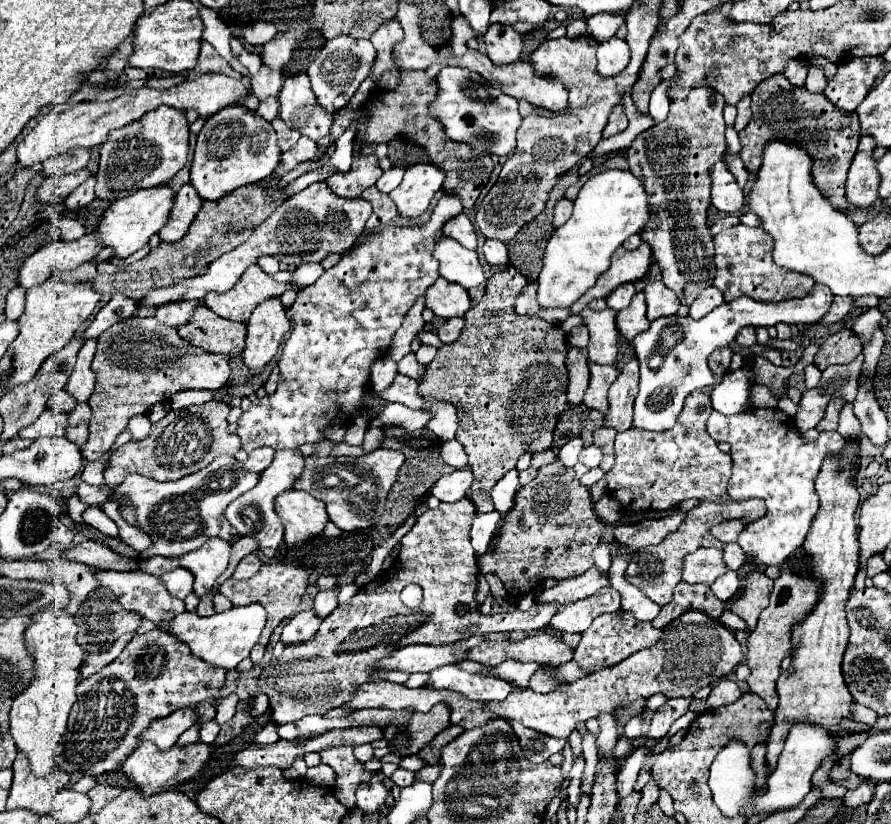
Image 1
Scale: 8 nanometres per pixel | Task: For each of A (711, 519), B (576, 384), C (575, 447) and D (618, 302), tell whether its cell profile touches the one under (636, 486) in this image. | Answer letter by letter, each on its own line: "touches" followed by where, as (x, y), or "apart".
A: touches (711, 500)
B: apart
C: apart
D: apart

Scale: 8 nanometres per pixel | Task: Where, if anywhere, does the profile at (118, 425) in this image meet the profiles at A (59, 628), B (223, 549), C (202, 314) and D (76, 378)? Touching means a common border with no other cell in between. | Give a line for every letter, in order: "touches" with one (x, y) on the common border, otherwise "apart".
A: apart
B: apart
C: touches (199, 346)
D: touches (92, 369)

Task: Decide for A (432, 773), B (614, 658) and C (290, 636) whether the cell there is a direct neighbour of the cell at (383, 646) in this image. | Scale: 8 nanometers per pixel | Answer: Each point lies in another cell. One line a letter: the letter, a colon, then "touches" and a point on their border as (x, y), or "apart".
A: apart
B: apart
C: touches (308, 639)

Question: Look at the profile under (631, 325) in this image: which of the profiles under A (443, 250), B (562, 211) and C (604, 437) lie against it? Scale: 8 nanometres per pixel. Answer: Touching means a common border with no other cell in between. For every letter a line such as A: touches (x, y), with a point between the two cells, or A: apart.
A: apart
B: apart
C: apart

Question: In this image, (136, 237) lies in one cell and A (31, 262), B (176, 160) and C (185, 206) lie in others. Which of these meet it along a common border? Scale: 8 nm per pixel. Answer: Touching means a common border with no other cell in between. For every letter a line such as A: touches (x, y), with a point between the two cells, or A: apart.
A: touches (96, 239)
B: touches (138, 190)
C: touches (168, 214)

